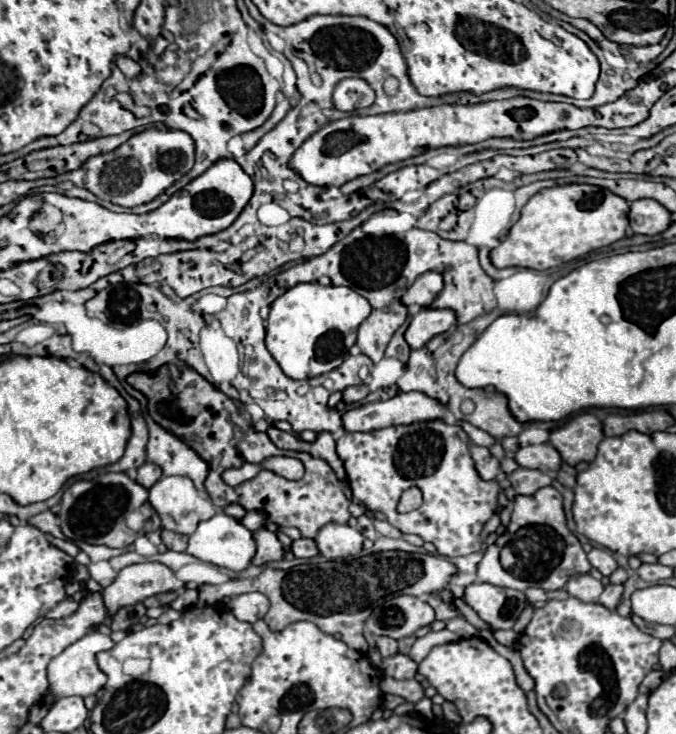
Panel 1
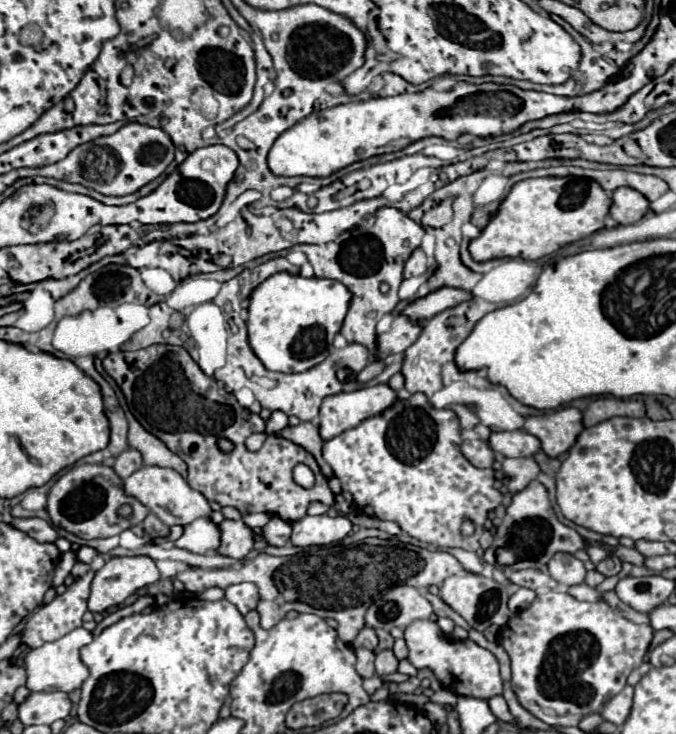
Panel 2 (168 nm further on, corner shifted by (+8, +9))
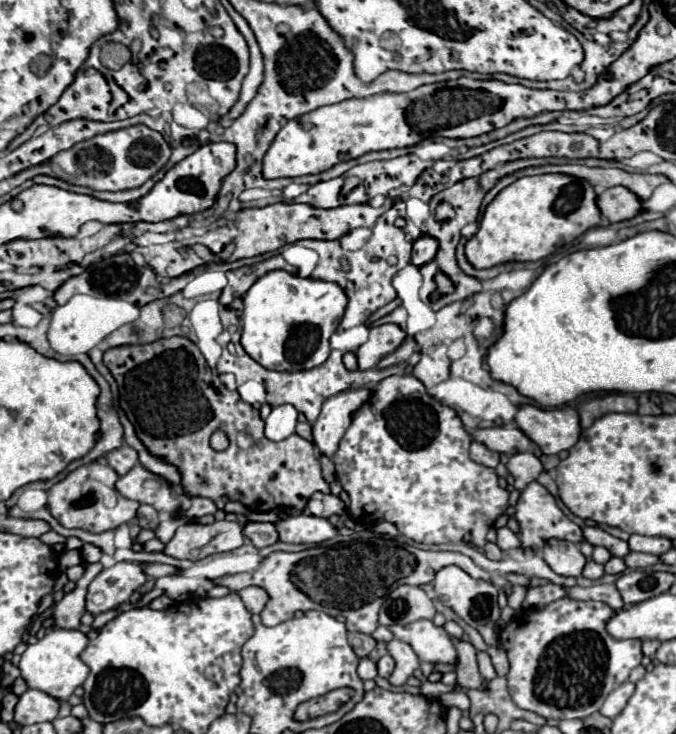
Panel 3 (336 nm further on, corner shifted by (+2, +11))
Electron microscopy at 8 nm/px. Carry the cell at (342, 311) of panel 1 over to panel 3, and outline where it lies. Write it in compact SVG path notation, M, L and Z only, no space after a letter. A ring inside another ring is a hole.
M285 270L267 272L259 278L243 296L243 336L241 344L245 352L257 360L267 370L309 370L321 366L329 358L329 338L337 330L341 316L345 314L345 304L349 298L339 284L315 280L315 278L299 278Z

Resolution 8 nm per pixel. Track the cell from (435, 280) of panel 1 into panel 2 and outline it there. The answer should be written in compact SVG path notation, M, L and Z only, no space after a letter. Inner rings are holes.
M417 248L405 262L405 278L419 276L423 272L427 272L427 258L425 258L425 252L421 248Z

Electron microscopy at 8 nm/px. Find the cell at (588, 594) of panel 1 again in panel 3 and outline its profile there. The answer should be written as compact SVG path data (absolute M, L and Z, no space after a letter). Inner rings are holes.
M549 540L543 548L543 558L553 572L573 578L581 576L587 562L579 546L567 540Z

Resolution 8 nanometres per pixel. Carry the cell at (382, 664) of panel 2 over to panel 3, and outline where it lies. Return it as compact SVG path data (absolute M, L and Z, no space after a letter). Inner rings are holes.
M387 654L387 656L383 656L379 662L377 662L377 670L379 670L379 676L383 676L383 678L389 678L391 676L391 672L393 672L393 668L395 668L395 660Z

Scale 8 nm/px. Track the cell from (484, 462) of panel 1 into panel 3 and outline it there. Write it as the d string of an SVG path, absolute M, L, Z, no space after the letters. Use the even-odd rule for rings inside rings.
M473 440L471 442L471 458L477 462L477 464L483 464L483 466L489 466L489 468L495 468L499 464L499 454L485 448L485 444Z

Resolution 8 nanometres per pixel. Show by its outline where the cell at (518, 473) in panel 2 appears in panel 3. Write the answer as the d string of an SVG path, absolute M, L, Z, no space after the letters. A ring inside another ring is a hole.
M523 452L523 454L515 454L509 458L507 470L515 478L515 488L523 490L529 482L537 480L537 476L543 472L543 464L539 462L535 454Z

